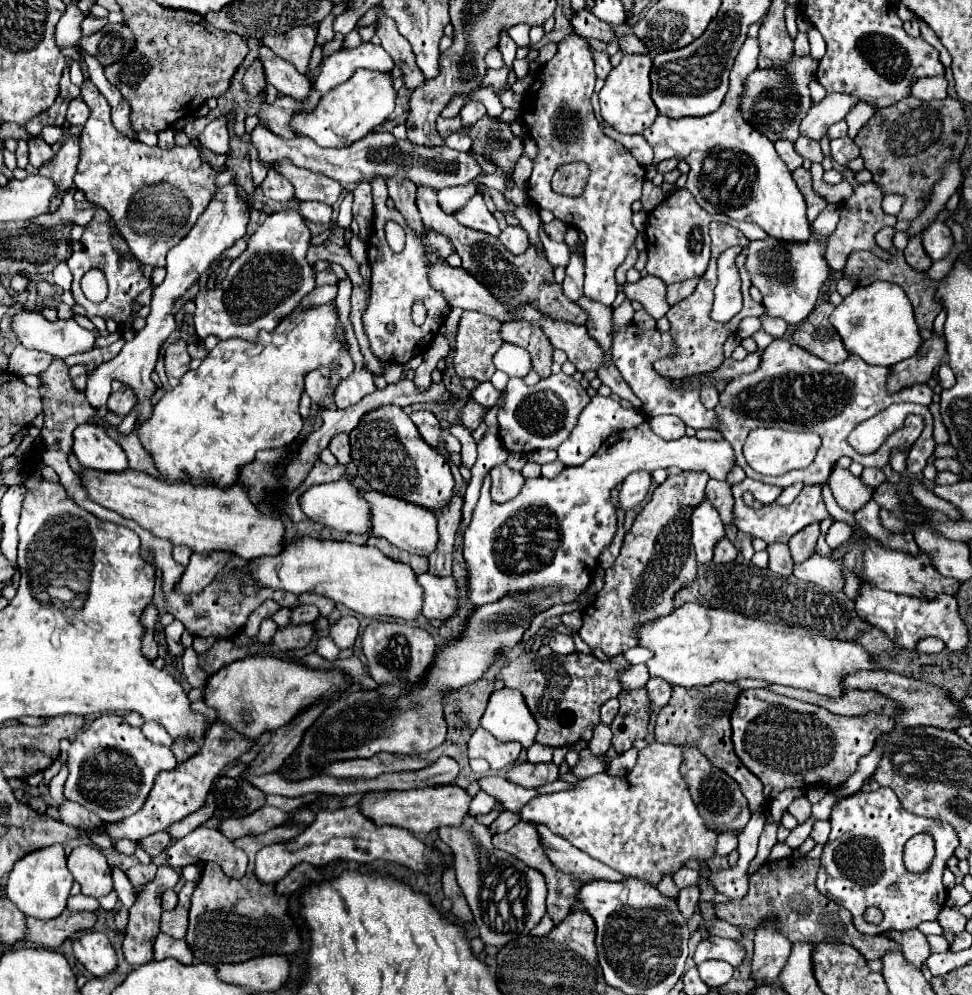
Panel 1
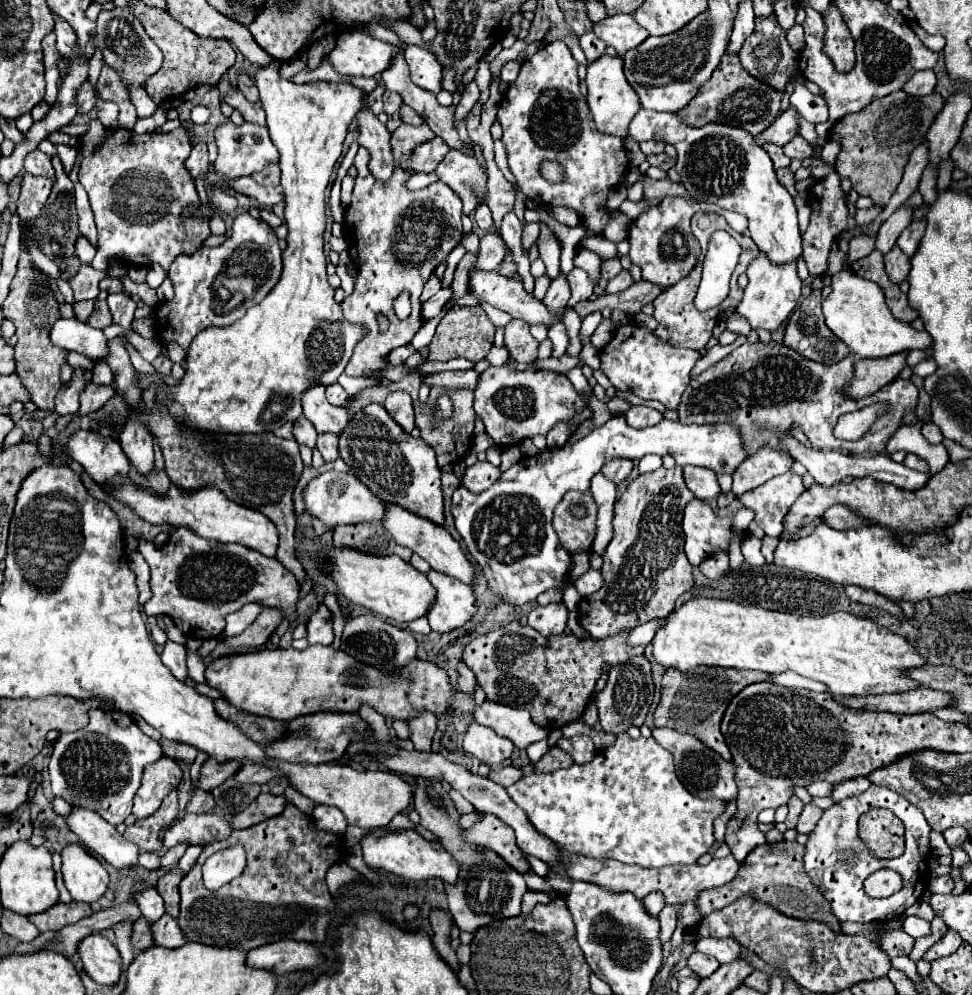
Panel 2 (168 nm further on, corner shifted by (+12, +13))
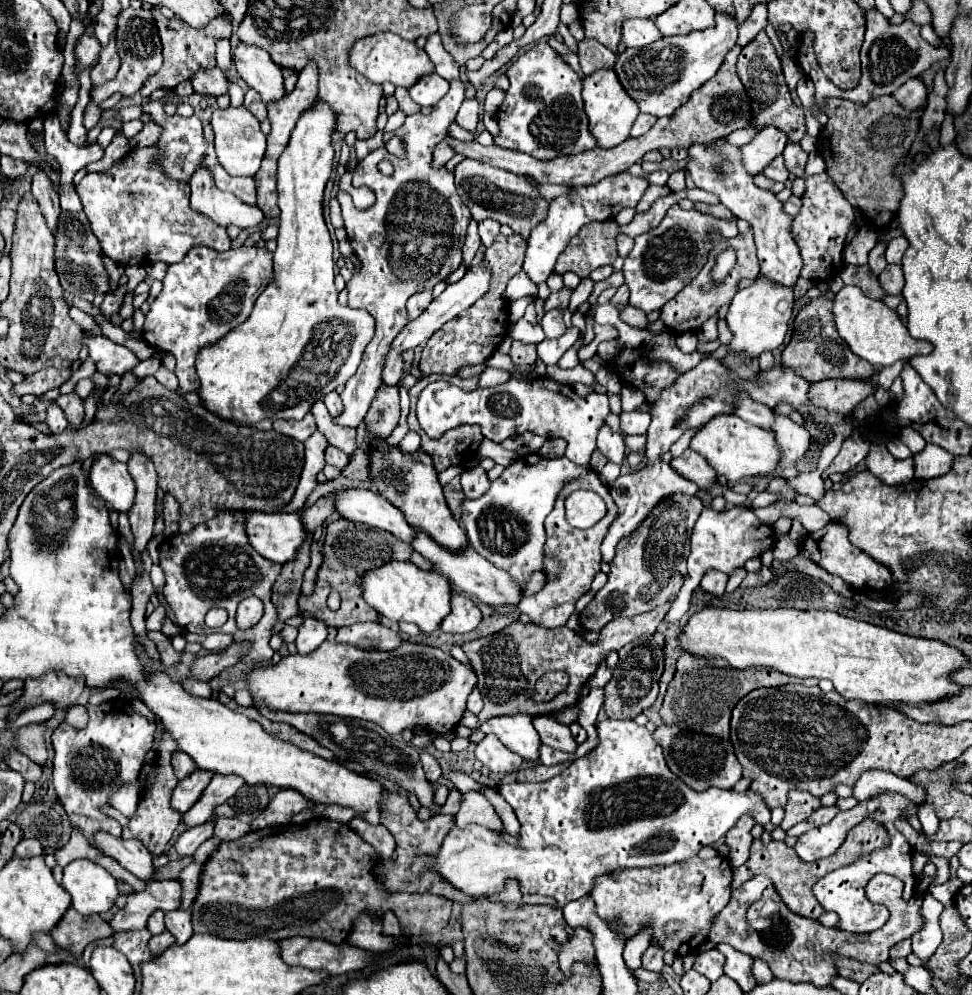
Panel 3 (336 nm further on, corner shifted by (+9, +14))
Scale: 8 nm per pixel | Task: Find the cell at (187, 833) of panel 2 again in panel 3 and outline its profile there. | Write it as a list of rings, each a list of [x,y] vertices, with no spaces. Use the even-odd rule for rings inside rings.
[[[224,816],[216,820],[216,828],[214,828],[214,836],[218,836],[224,842],[238,840],[238,838],[246,836],[248,832],[252,832],[250,824],[240,822],[238,818],[224,818]]]

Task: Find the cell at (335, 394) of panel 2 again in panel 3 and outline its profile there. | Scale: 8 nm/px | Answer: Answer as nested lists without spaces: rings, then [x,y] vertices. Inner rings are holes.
[[[330,392],[330,394],[326,394],[326,396],[324,396],[324,404],[326,404],[330,416],[336,418],[336,416],[342,414],[342,400],[340,400],[338,392]]]

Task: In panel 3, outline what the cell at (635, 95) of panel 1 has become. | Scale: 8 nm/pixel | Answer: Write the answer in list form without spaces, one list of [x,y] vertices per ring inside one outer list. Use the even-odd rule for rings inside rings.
[[[596,70],[594,74],[586,76],[582,98],[588,116],[588,126],[592,136],[596,138],[598,148],[614,148],[630,138],[630,128],[638,116],[638,104],[624,92],[614,70]]]

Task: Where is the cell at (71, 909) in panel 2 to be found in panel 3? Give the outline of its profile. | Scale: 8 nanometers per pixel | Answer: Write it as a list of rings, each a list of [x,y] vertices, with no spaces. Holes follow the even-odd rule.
[[[70,908],[62,916],[58,926],[52,930],[54,942],[60,948],[70,950],[74,956],[82,956],[86,944],[90,944],[98,938],[108,938],[112,934],[114,934],[114,930],[110,928],[110,924],[104,922],[98,914],[84,918],[74,908]]]

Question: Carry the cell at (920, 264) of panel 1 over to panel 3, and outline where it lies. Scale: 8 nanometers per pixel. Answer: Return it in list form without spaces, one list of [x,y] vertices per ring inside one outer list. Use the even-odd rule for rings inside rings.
[[[892,264],[892,266],[886,266],[886,270],[878,276],[880,280],[880,286],[886,294],[902,294],[902,288],[904,288],[904,274],[902,274],[902,268]]]

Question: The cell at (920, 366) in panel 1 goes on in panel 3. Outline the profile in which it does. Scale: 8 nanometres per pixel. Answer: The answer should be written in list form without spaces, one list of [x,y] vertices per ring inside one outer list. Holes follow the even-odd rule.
[[[826,380],[810,386],[810,402],[814,400],[816,406],[826,406],[826,410],[834,410],[838,414],[850,414],[854,406],[860,404],[870,392],[872,392],[872,386],[862,380]]]

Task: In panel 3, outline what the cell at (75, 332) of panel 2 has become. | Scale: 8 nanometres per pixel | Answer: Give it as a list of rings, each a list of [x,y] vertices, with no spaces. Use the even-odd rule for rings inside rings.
[[[84,334],[84,344],[90,348],[90,358],[96,362],[98,372],[124,376],[138,366],[138,358],[126,346],[120,346],[104,336],[88,336]]]

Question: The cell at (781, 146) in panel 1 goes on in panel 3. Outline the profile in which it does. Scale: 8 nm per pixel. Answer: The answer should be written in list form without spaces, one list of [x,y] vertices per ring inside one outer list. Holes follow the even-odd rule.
[[[780,156],[774,158],[774,160],[770,162],[770,166],[766,166],[764,176],[770,178],[770,180],[774,180],[774,182],[786,182],[786,180],[788,180],[788,170],[786,170],[786,166],[784,166],[784,160],[782,160]]]

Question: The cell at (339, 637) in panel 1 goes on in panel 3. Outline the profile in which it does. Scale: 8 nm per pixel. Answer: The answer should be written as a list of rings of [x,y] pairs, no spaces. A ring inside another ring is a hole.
[[[304,618],[304,622],[298,626],[298,636],[296,636],[296,650],[298,654],[308,654],[316,650],[324,640],[326,640],[326,626],[318,622],[316,618]]]

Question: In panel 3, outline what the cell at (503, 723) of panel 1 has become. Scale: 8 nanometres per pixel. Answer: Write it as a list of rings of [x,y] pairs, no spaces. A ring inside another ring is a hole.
[[[514,714],[514,716],[498,716],[490,718],[480,726],[482,732],[498,736],[506,748],[520,754],[524,760],[538,762],[540,760],[540,736],[532,726],[532,716]]]

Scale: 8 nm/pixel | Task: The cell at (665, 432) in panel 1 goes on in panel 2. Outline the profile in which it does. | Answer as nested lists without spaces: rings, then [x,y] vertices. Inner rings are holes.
[[[631,405],[631,409],[625,413],[627,423],[635,429],[643,429],[643,427],[651,427],[655,423],[659,423],[663,419],[663,413],[659,413],[657,409],[645,407],[645,405]]]

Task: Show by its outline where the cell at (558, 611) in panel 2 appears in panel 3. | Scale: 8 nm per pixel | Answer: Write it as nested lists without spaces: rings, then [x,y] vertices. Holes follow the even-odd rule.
[[[590,470],[590,474],[578,478],[576,482],[566,484],[560,490],[560,494],[556,498],[556,506],[550,512],[550,516],[546,518],[546,558],[544,558],[544,568],[542,568],[544,574],[546,574],[546,584],[536,594],[524,596],[518,604],[520,612],[528,614],[534,624],[540,624],[540,626],[546,626],[546,628],[556,628],[556,626],[566,624],[566,620],[574,612],[576,600],[590,590],[590,584],[592,584],[594,576],[600,570],[600,544],[602,544],[610,524],[614,522],[614,518],[618,514],[616,508],[618,506],[614,504],[612,496],[610,496],[610,490],[600,482],[600,478],[594,470]],[[580,488],[598,492],[604,498],[606,506],[608,506],[608,514],[596,526],[592,526],[588,530],[572,528],[568,524],[568,520],[564,518],[564,498],[566,498],[566,494],[574,492],[574,490],[580,490]]]

